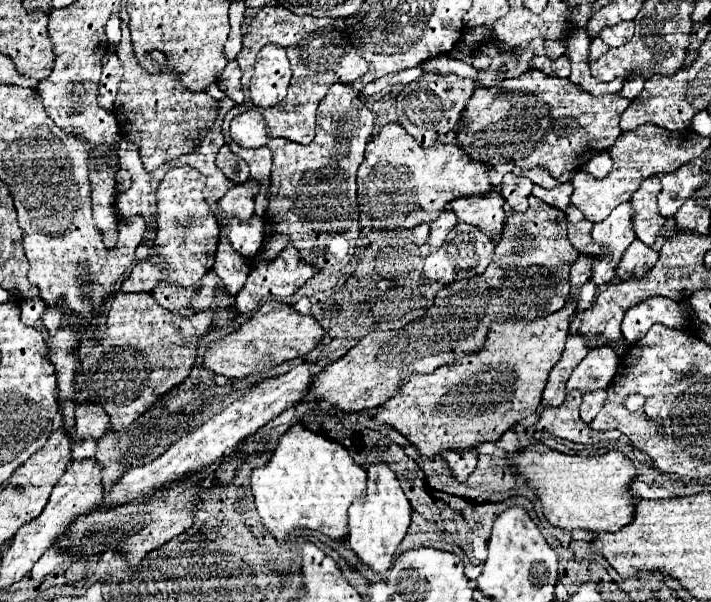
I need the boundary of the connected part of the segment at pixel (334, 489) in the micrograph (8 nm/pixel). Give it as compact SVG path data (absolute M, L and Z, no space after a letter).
M303 422L281 434L269 462L251 472L257 512L277 540L287 540L295 528L319 530L335 540L347 538L347 508L353 500L365 496L365 482L365 470L341 442L323 432L307 430Z

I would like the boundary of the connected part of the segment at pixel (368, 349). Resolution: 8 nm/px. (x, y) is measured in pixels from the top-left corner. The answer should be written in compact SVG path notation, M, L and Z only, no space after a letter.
M529 196L529 208L525 212L511 212L505 220L505 228L495 246L493 260L481 276L471 276L467 280L457 280L447 284L437 292L433 306L417 320L405 324L399 330L373 330L363 336L357 346L353 346L345 356L331 362L315 380L313 386L317 400L329 402L341 412L361 412L377 408L401 390L401 384L411 374L431 374L443 364L459 364L469 352L479 352L485 346L485 336L489 334L491 322L507 320L537 320L561 310L569 296L569 270L577 260L579 252L571 246L567 238L565 212Z

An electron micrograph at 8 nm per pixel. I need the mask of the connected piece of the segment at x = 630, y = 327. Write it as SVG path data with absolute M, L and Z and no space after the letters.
M653 296L653 300L641 300L641 304L635 304L625 312L623 318L623 338L629 344L635 344L639 338L645 336L645 332L655 324L661 322L669 328L679 328L693 332L691 322L687 320L687 314L679 308L677 302L661 296Z

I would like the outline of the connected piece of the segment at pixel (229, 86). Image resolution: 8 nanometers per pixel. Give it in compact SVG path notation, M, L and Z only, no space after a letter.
M229 60L225 70L221 72L219 80L217 80L219 88L237 104L243 104L243 92L241 92L241 68L235 60Z

